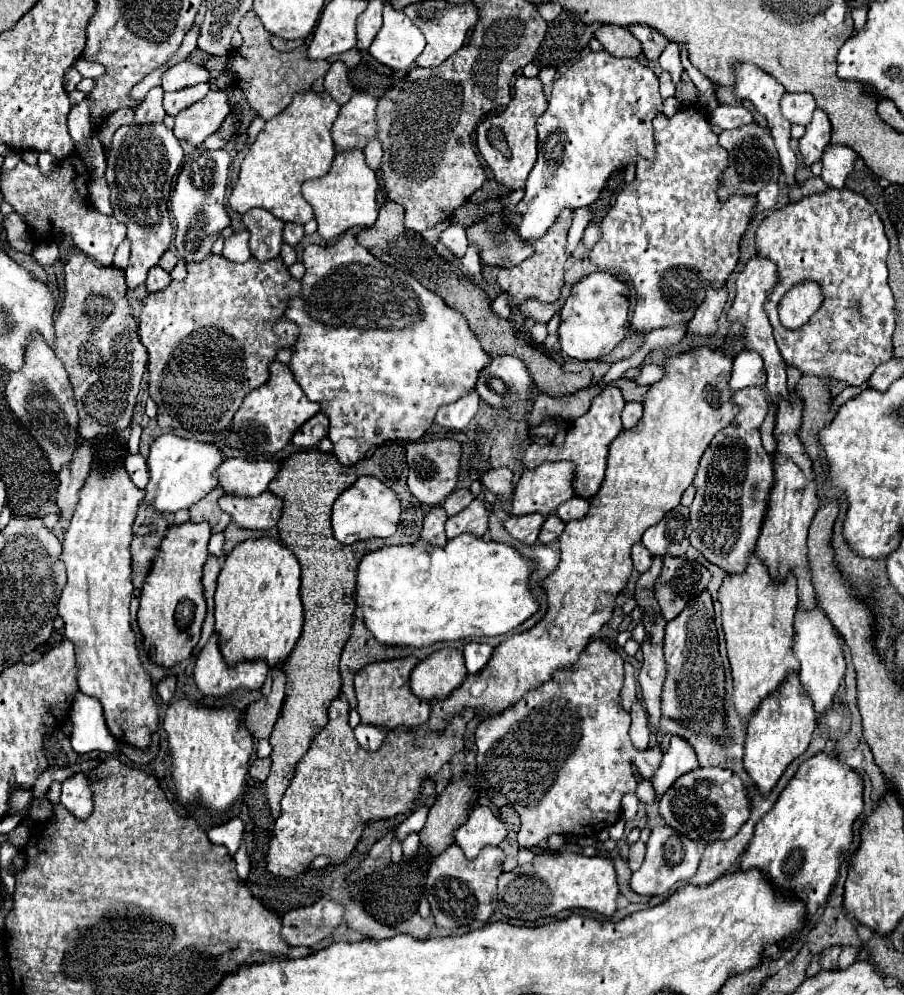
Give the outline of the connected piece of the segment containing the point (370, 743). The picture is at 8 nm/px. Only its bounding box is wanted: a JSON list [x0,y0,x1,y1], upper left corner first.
[355,723,387,751]

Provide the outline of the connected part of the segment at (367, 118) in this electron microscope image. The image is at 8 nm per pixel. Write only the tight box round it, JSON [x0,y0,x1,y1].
[333,91,377,151]

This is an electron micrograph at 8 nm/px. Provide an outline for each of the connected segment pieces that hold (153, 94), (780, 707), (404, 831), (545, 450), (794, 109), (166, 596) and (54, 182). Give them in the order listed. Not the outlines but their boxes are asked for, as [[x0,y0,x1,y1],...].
[[135,87,165,125],[745,673,817,793],[395,807,429,841],[521,387,625,499],[781,93,815,125],[137,523,211,667],[1,153,125,267]]

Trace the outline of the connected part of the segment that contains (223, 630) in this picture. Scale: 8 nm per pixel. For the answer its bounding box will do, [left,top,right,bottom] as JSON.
[215,537,303,667]

